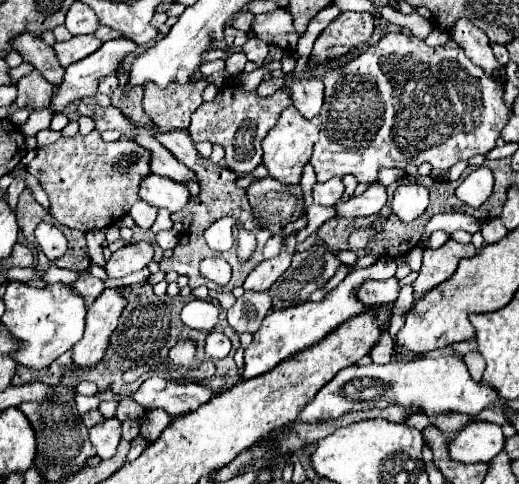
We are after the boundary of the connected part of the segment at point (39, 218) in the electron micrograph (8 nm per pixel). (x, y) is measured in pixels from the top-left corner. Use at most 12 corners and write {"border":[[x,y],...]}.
{"border":[[25,188],[19,196],[17,224],[33,246],[39,222],[57,224]]}

